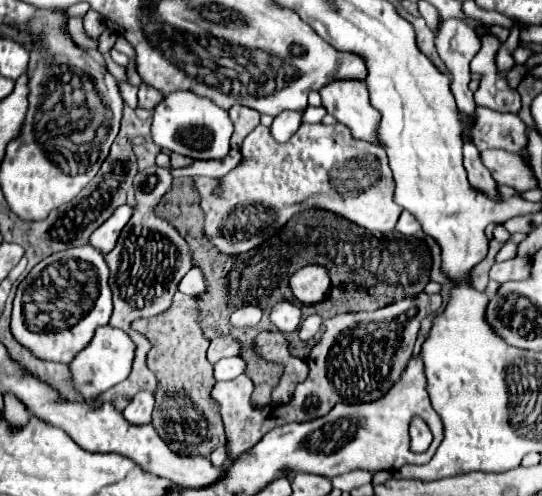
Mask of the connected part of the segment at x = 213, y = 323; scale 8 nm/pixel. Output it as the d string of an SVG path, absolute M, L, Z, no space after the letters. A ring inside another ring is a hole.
M178 177L172 181L172 189L162 197L156 205L154 213L168 223L172 223L178 233L190 243L192 249L192 265L202 269L206 279L206 291L196 297L200 327L204 329L204 337L210 341L220 335L232 335L240 341L240 357L246 361L246 375L254 383L252 405L264 407L270 403L270 393L282 377L282 365L276 363L260 363L260 357L252 349L252 341L256 337L256 329L234 329L230 325L230 315L244 305L258 305L266 315L278 301L298 303L290 291L288 279L304 265L324 265L332 275L332 295L316 305L302 305L304 315L318 313L322 319L328 319L346 311L374 311L392 301L414 297L422 293L422 289L430 281L430 251L422 239L404 237L396 231L384 235L372 235L366 229L358 229L348 221L324 213L324 211L306 211L292 219L280 233L276 233L266 245L256 247L244 255L228 257L218 255L212 261L212 245L204 235L204 213L198 207L198 193L190 177ZM344 283L354 283L362 289L348 291L342 289Z

